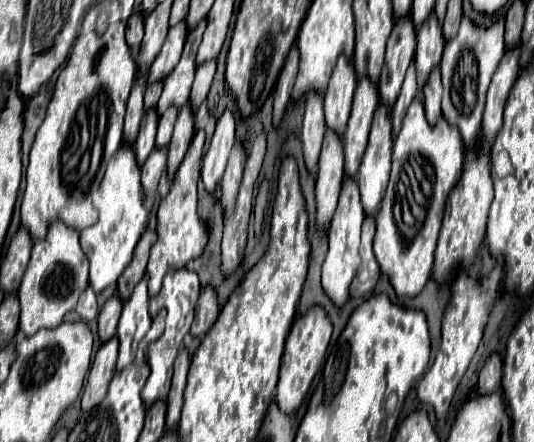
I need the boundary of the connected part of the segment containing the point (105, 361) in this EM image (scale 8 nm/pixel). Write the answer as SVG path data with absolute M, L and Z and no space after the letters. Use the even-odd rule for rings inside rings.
M112 338L100 346L94 356L88 380L82 392L82 410L94 408L108 392L108 384L116 374L116 356L118 356L118 340Z

